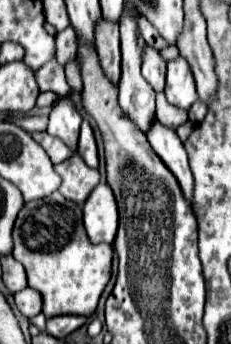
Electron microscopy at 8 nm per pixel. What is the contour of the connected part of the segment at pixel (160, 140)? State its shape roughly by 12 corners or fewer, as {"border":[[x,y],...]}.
{"border":[[152,122],[146,132],[154,152],[192,198],[192,172],[176,130]]}

